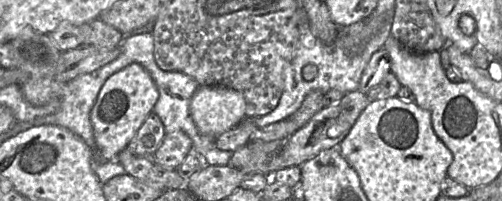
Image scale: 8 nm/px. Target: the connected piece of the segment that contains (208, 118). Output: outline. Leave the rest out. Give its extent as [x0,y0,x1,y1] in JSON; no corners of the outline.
[190,85,246,137]

